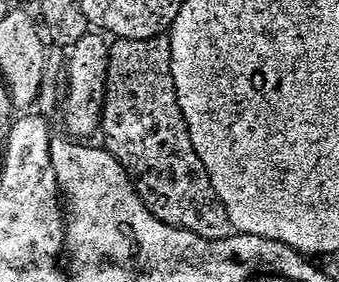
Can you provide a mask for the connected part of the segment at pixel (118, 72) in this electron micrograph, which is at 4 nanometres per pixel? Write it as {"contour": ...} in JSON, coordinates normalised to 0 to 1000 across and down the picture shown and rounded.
{"contour":[[[478,121],[425,138],[342,135],[336,149],[316,174],[316,298],[304,319],[304,408],[292,418],[301,518],[369,599],[451,770],[608,848],[658,848],[684,830],[676,755],[640,670],[628,670],[628,642],[558,486],[546,401],[534,401],[504,255],[501,135]]]}

